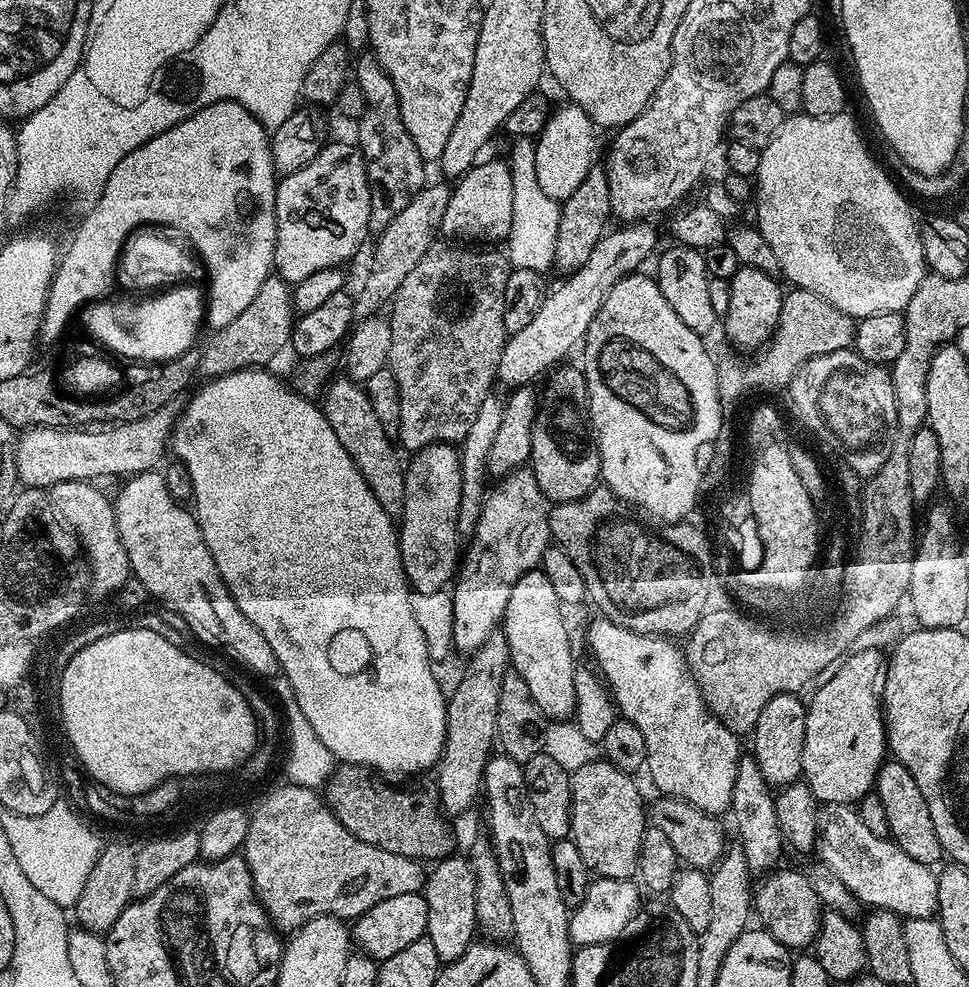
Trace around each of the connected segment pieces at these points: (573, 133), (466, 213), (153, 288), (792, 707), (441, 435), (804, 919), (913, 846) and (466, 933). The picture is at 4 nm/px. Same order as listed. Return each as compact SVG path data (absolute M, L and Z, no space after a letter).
M569 103L568 108L558 107L549 115L536 140L536 177L538 186L542 186L542 194L552 200L563 202L578 190L582 178L594 167L592 151L596 148L596 140L592 137L594 125L588 115L578 105Z
M503 159L484 160L472 165L469 172L464 173L455 181L456 186L451 189L451 196L446 205L446 212L442 217L440 232L445 237L469 236L472 240L500 240L507 237L510 222L514 218L514 182L510 182L510 170Z
M172 224L148 226L132 230L126 238L130 240L126 252L116 254L114 272L116 280L128 288L144 288L144 294L168 296L182 288L206 288L208 290L208 268L204 262L204 252L190 250L178 240L178 232L170 232Z
M787 692L778 694L762 706L758 714L758 722L751 733L751 755L756 757L758 770L762 770L762 778L770 786L794 784L801 779L802 750L804 749L804 735L806 734L805 701L799 695Z
M456 242L432 243L429 249L422 255L421 261L418 262L405 281L398 286L396 295L390 301L390 311L392 313L386 316L388 329L390 330L390 354L388 355L387 367L391 368L394 378L398 382L398 390L400 391L400 435L399 443L411 450L419 450L425 448L427 444L437 444L439 442L459 442L464 439L466 430L470 430L470 422L474 422L474 418L478 414L478 406L482 406L482 402L493 391L492 384L497 383L496 371L498 370L498 362L502 358L502 350L504 349L504 341L506 333L504 330L504 295L506 294L506 282L508 281L508 273L510 265L507 255L503 251L500 252L475 252L472 248L459 248L458 245L452 244Z
M776 870L767 877L764 885L754 892L754 912L768 933L789 950L804 950L815 941L820 933L822 905L814 886L807 875L801 872L780 872Z
M889 759L881 764L880 773L876 776L874 793L881 799L882 807L889 824L889 837L903 852L910 854L914 862L922 862L936 866L946 853L942 842L938 842L938 834L934 834L934 821L930 818L930 806L926 806L926 798L922 798L922 790L918 790L918 782L914 782L914 774L906 770L896 759Z
M453 854L437 863L436 868L427 873L422 894L428 907L428 931L426 939L434 942L434 951L442 962L451 962L462 958L462 954L477 935L476 903L474 902L474 886L476 876L472 873L472 865L460 854Z

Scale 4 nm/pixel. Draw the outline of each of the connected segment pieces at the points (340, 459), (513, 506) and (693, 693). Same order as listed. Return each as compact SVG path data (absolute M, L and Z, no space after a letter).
M268 370L232 372L228 376L217 376L209 379L207 383L208 385L189 402L188 409L184 412L184 417L181 420L179 417L178 423L174 428L174 448L176 444L176 452L180 455L181 462L188 467L188 472L192 475L192 496L196 499L194 515L198 526L202 530L202 538L206 542L206 546L218 566L220 576L224 580L224 585L228 588L228 593L234 598L238 610L242 610L242 614L246 614L246 618L250 618L250 622L254 622L254 626L258 626L258 630L262 630L262 638L266 638L266 642L270 642L270 650L274 650L283 675L288 677L290 686L294 690L294 698L298 702L298 710L302 710L302 714L306 714L306 722L310 722L310 726L314 726L314 734L318 734L318 738L322 738L322 742L330 749L337 761L346 764L362 764L365 768L375 770L380 774L388 774L384 772L420 772L423 768L430 767L431 764L433 767L439 761L441 752L444 751L446 714L448 713L446 692L440 689L440 684L436 681L435 674L432 673L434 664L433 661L428 659L426 638L422 638L422 629L418 627L418 622L414 618L414 610L410 610L410 585L408 579L404 577L404 563L400 557L400 546L398 543L398 528L394 523L393 516L386 514L386 510L382 510L382 506L378 506L378 498L374 498L370 486L366 486L362 474L357 470L356 463L352 461L350 454L346 454L342 442L338 442L338 434L334 434L330 422L326 422L323 411L311 399L300 395L291 387L286 386L286 388L283 388L280 385L279 378L271 376Z
M531 467L513 469L499 481L496 489L484 497L482 514L471 537L468 553L463 553L458 575L451 589L454 602L454 642L464 654L475 652L478 646L503 621L510 590L518 578L533 571L543 561L550 547L548 513L550 502L542 494Z
M603 618L588 628L588 644L600 663L599 671L611 691L619 715L638 726L645 739L647 754L646 771L656 783L657 793L676 796L681 802L698 806L698 810L713 814L727 813L732 806L736 771L740 765L742 749L737 733L729 730L718 717L708 710L700 689L692 679L683 651L675 648L673 641L659 636L640 636Z

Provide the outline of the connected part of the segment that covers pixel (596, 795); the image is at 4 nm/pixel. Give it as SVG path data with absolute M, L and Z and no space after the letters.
M604 758L584 765L571 773L572 781L572 830L570 839L578 846L582 862L586 862L589 873L600 878L627 880L636 872L636 863L640 857L640 843L646 827L646 804L640 797L640 788L627 772L616 769Z

